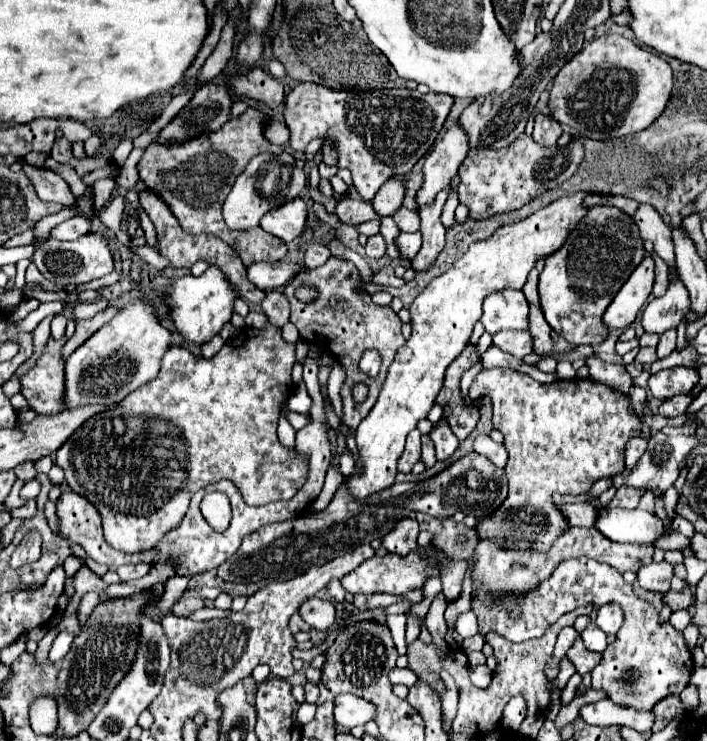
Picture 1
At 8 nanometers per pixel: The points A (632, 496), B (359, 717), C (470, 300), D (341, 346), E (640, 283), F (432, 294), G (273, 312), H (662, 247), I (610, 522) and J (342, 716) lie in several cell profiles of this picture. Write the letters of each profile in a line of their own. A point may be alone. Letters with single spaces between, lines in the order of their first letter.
A
B J
C F
D
E
G
H
I

